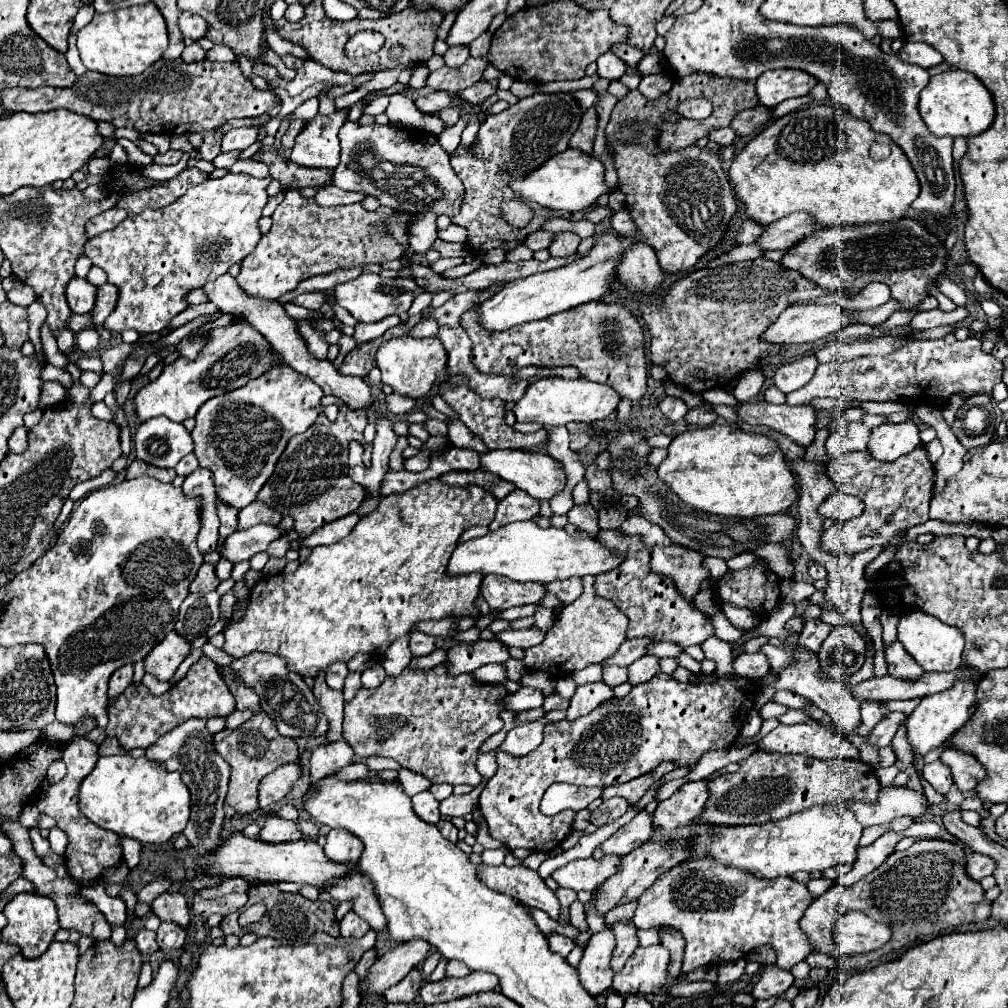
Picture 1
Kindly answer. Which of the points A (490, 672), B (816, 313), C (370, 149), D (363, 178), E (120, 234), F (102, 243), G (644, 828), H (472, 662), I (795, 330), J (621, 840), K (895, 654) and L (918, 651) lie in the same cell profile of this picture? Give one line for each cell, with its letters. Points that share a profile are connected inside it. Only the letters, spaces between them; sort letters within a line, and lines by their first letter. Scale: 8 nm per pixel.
A
B I
C D
E F
G J
H
K
L

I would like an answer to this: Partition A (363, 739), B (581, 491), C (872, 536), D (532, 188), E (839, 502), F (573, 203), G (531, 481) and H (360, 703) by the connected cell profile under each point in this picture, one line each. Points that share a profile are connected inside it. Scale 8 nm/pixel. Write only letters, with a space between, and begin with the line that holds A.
A H
B
C
D F
E
G

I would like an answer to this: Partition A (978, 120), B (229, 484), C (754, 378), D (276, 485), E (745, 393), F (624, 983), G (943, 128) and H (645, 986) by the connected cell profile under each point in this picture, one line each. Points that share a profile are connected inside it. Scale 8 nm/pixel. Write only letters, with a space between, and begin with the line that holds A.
A G
B
C E
D
F H

